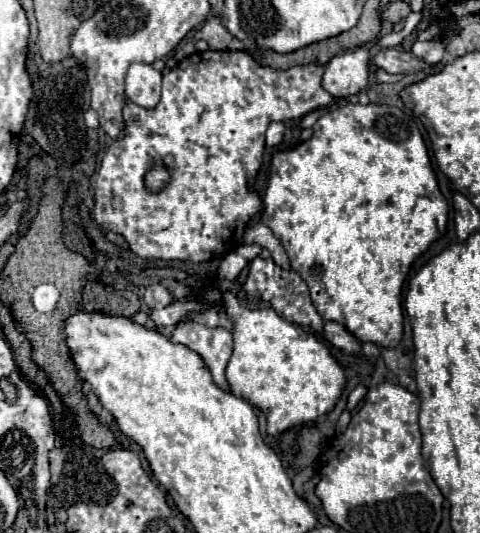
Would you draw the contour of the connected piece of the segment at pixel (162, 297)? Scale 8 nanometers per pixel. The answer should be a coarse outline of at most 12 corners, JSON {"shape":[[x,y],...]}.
{"shape":[[150,285],[144,301],[148,307],[160,309],[174,301],[162,285]]}

